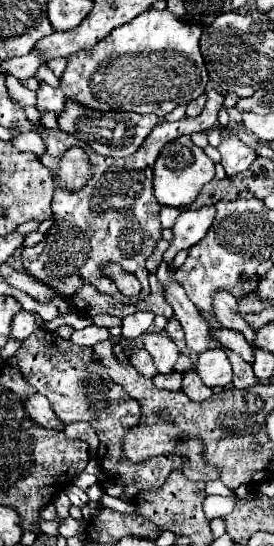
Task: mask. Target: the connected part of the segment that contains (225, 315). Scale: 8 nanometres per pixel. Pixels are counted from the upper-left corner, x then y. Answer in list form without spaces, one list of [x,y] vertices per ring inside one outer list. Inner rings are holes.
[[[222,291],[222,295],[216,295],[216,297],[214,297],[214,317],[216,317],[224,327],[234,329],[234,331],[240,331],[240,333],[246,337],[246,341],[248,341],[254,349],[258,349],[256,343],[254,343],[254,333],[256,333],[256,329],[250,327],[242,317],[238,317],[238,301],[234,299],[234,295]]]

